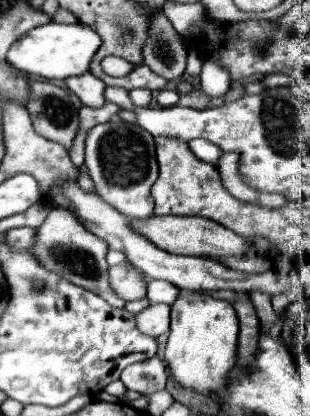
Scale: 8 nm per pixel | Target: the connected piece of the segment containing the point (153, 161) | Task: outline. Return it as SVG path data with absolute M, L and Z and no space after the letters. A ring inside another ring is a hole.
M111 120L89 130L85 140L85 168L95 182L99 196L127 218L153 214L151 186L157 180L157 158L153 136L137 124Z

